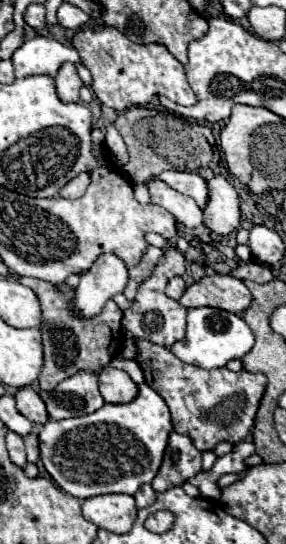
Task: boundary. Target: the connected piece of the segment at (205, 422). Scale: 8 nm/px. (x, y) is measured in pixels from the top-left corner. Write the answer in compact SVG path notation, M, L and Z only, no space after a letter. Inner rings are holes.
M136 338L136 348L136 362L144 370L146 382L166 400L174 430L192 438L200 452L212 450L220 442L238 444L250 434L254 428L254 416L268 386L264 374L252 374L246 370L232 372L228 368L202 370L178 360L170 348L144 338Z

